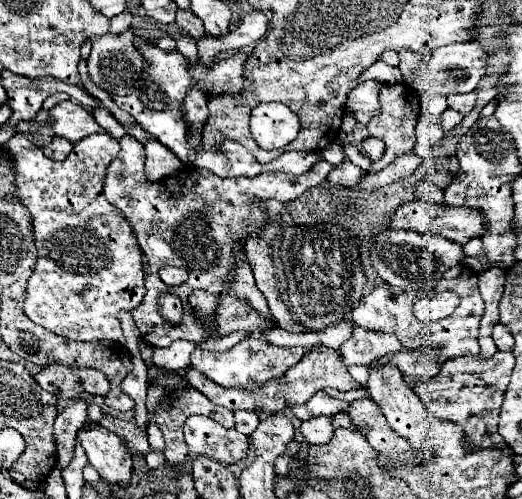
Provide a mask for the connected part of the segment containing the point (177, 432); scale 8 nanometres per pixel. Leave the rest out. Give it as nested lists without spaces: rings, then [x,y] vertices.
[[[179,376],[177,385],[164,387],[163,385],[157,384],[155,379],[150,386],[150,390],[148,390],[148,400],[146,400],[146,408],[148,408],[150,420],[154,420],[154,422],[160,426],[162,434],[164,434],[164,442],[166,442],[166,446],[164,446],[164,456],[166,456],[168,464],[172,464],[172,466],[184,464],[184,460],[186,460],[186,456],[188,456],[188,444],[186,444],[184,432],[182,432],[184,422],[186,422],[188,416],[192,416],[192,414],[202,414],[202,416],[208,416],[208,418],[220,422],[220,424],[226,426],[226,428],[234,428],[234,416],[232,416],[232,412],[230,412],[228,408],[222,408],[222,406],[212,404],[202,392],[193,386],[188,386],[184,381],[184,377]]]

